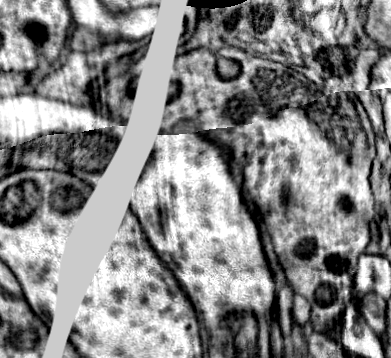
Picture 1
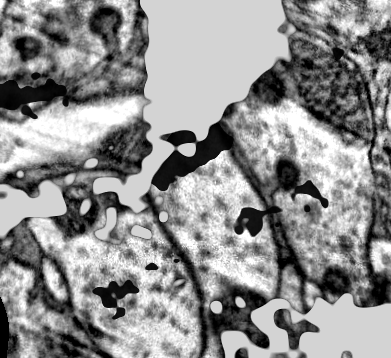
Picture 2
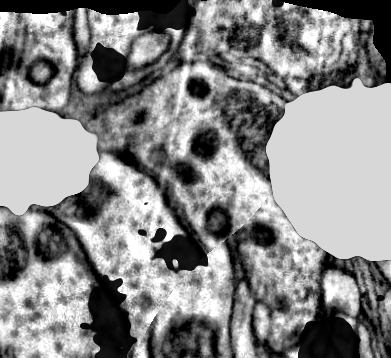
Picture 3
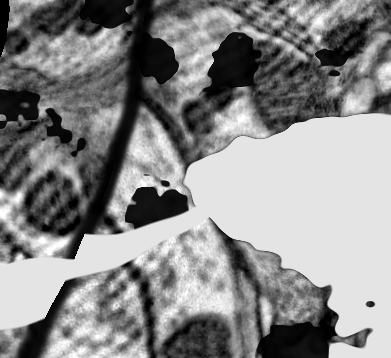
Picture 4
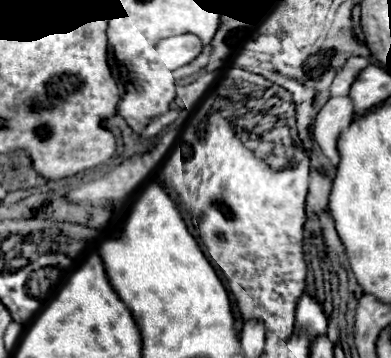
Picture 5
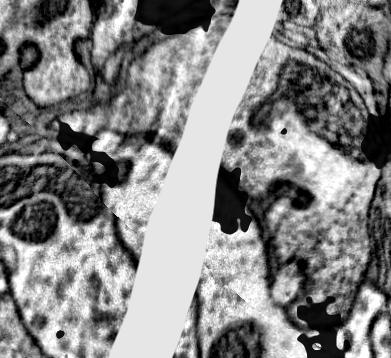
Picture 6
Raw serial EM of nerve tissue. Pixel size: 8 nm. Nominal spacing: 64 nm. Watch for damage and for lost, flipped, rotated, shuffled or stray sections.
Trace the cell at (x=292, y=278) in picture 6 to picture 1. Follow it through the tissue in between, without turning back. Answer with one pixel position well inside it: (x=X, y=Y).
(x=301, y=310)

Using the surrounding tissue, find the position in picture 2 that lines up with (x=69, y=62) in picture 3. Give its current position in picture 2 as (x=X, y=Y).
(x=134, y=9)

